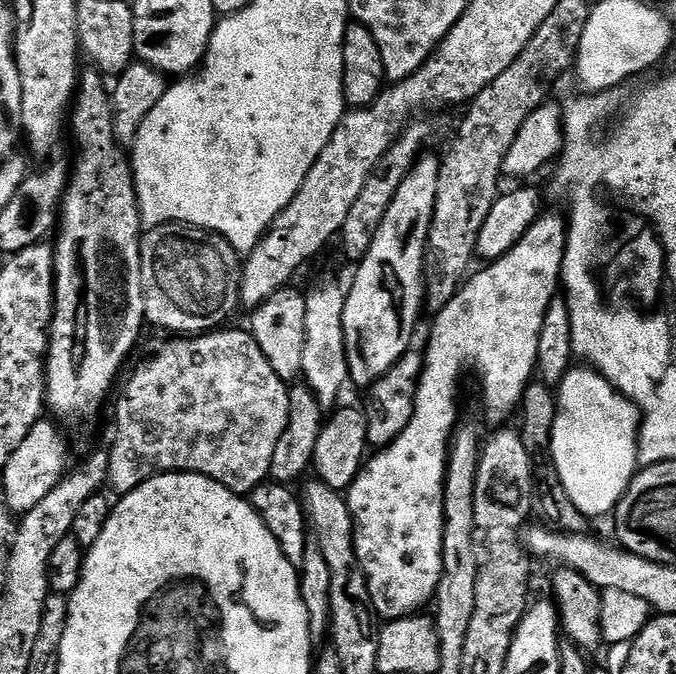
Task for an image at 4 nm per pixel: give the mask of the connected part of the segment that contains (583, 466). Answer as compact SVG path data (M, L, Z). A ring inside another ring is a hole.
M591 366L573 367L558 385L558 407L550 455L558 478L567 487L569 498L585 513L611 513L624 497L624 491L630 486L633 476L638 471L641 423L642 413L636 407L636 403L623 396L611 382Z

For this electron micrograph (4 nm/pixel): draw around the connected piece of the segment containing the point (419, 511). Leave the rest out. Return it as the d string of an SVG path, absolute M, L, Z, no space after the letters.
M547 214L541 215L538 220L534 221L533 224L530 226L528 232L520 241L517 242L516 245L510 251L505 254L505 256L498 257L497 260L491 261L486 268L482 269L480 273L475 276L475 274L469 275L467 277L466 283L457 291L456 295L449 300L448 305L444 308L439 309L435 313L436 321L432 324L432 333L428 336L428 349L423 349L423 356L424 356L424 369L421 370L420 382L417 386L417 394L416 394L416 405L413 408L413 418L409 425L406 426L404 430L402 430L401 434L392 444L388 445L383 450L377 451L375 454L376 456L369 455L367 459L365 459L360 473L354 478L354 482L352 485L346 489L346 503L348 509L350 510L350 514L352 515L352 533L354 534L354 546L356 547L356 557L360 559L360 568L364 571L364 575L368 577L368 599L370 601L371 607L374 609L375 615L377 617L381 616L381 621L387 622L390 620L402 620L406 616L411 616L413 614L419 613L421 611L420 608L423 606L424 603L431 601L433 597L436 595L436 587L440 585L440 579L442 578L442 574L444 573L444 478L448 471L448 454L450 451L450 441L458 427L458 419L456 420L456 415L459 414L460 408L456 405L456 399L460 396L460 375L463 374L467 368L477 368L480 371L480 384L484 387L484 404L486 407L489 408L490 411L493 412L496 416L504 416L507 412L515 413L517 409L520 407L520 401L524 398L524 392L528 388L529 384L533 383L534 377L537 375L538 369L536 367L536 359L538 358L538 334L542 334L542 322L546 318L546 310L549 306L552 305L552 301L557 299L558 292L557 290L561 287L562 284L562 277L564 275L564 255L566 254L566 250L568 249L568 222L567 219L563 215L561 216L547 216Z

